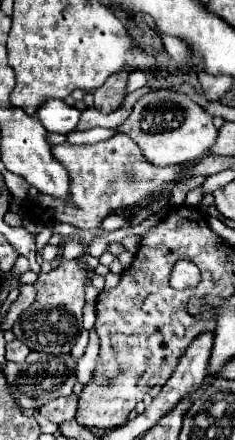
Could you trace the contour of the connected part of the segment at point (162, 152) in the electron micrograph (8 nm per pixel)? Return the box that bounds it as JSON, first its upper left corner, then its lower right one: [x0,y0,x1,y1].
[117,89,217,165]

